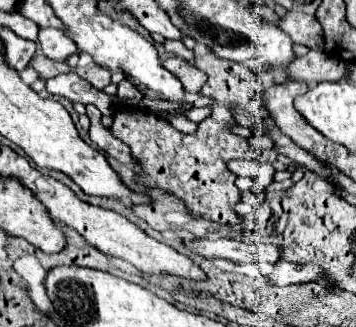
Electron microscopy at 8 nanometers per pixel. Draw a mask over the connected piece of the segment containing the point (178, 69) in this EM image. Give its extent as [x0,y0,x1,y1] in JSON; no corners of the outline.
[162,56,206,92]

